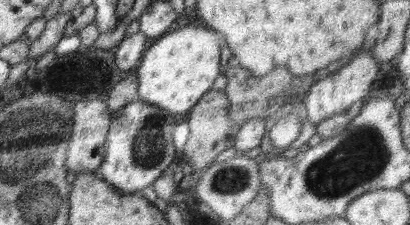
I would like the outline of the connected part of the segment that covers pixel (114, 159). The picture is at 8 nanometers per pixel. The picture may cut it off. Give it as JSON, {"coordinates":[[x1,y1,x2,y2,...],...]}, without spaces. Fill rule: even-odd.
{"coordinates":[[137,100,113,113,106,135,106,152,98,176,122,193,138,192,153,185,175,157,173,117,165,108]]}

